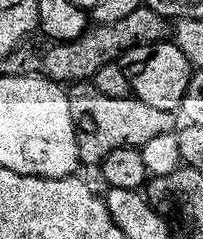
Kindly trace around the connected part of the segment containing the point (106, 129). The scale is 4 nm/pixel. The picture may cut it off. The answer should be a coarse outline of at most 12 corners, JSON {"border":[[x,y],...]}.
{"border":[[91,81],[68,90],[78,152],[99,167],[118,148],[177,133],[176,114]]}

